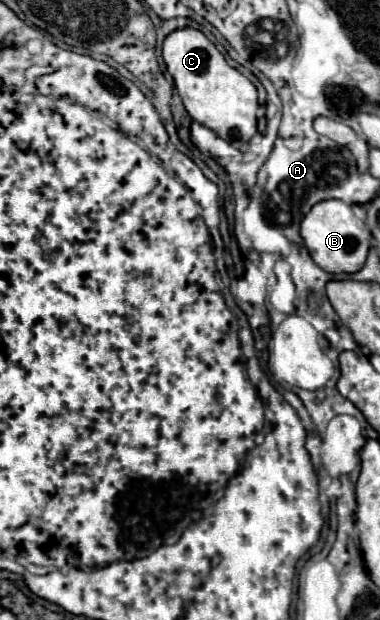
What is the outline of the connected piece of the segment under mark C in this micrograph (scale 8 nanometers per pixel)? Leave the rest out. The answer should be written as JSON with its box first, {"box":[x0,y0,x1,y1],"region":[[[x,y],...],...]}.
{"box":[163,28,257,144],"region":[[[177,28],[163,42],[163,60],[189,116],[215,130],[223,140],[247,144],[257,132],[257,88],[231,68],[215,44],[195,28]]]}

